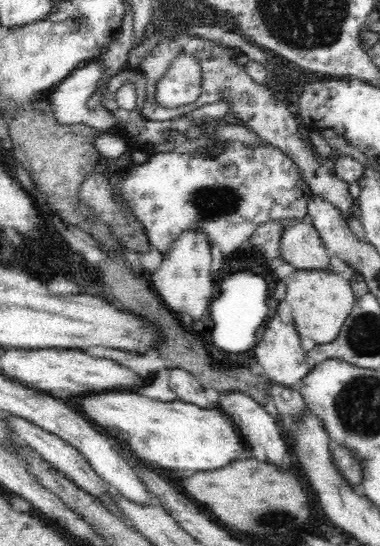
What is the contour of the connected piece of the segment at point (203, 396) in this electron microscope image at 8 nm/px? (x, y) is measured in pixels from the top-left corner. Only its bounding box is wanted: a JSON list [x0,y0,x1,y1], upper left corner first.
[169,369,220,408]

